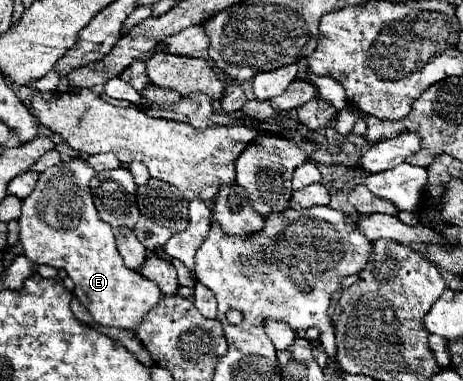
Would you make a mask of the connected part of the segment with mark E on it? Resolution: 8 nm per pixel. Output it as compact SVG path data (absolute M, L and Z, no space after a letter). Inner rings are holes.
M75 157L67 163L61 161L43 171L35 191L23 199L19 243L29 261L67 271L75 283L73 293L77 301L85 305L97 323L119 329L135 329L161 299L161 291L153 281L125 267L115 247L111 225L99 219L93 205L87 185L93 177L95 169L83 157Z

